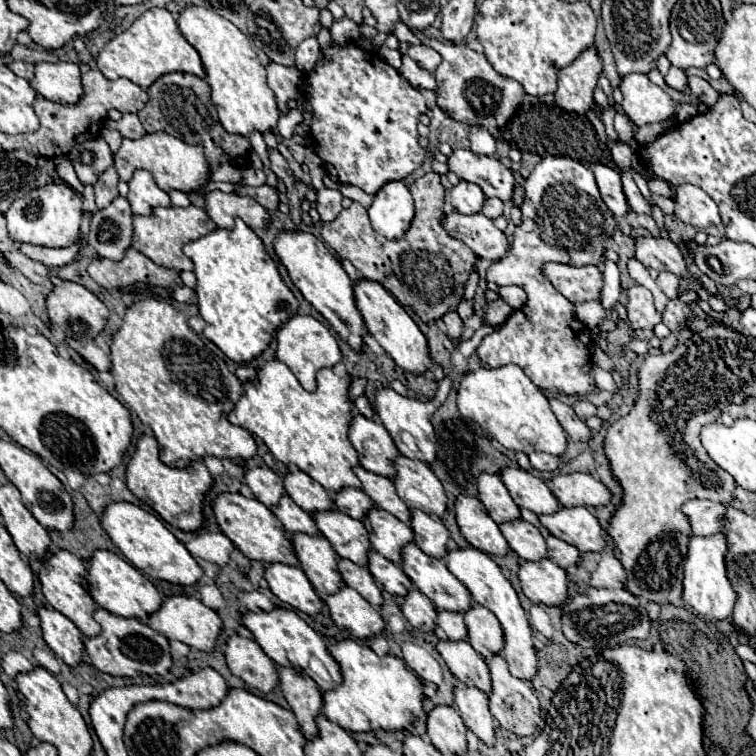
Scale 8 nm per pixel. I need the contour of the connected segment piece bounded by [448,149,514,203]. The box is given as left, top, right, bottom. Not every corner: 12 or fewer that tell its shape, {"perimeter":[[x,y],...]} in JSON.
{"perimeter":[[454,149],[448,167],[486,197],[512,199],[514,175],[496,157]]}

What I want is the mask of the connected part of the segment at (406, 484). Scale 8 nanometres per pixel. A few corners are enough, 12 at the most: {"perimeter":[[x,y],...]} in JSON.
{"perimeter":[[400,455],[392,479],[410,509],[446,515],[432,469]]}

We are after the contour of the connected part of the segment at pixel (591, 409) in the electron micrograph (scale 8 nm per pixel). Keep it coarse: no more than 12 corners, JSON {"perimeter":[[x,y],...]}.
{"perimeter":[[586,399],[576,401],[574,411],[580,419],[596,415],[596,407]]}

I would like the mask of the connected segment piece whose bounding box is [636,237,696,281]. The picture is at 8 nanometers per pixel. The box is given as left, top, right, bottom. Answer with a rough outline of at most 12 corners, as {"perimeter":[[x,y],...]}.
{"perimeter":[[636,239],[636,259],[646,267],[696,279],[670,239]]}

